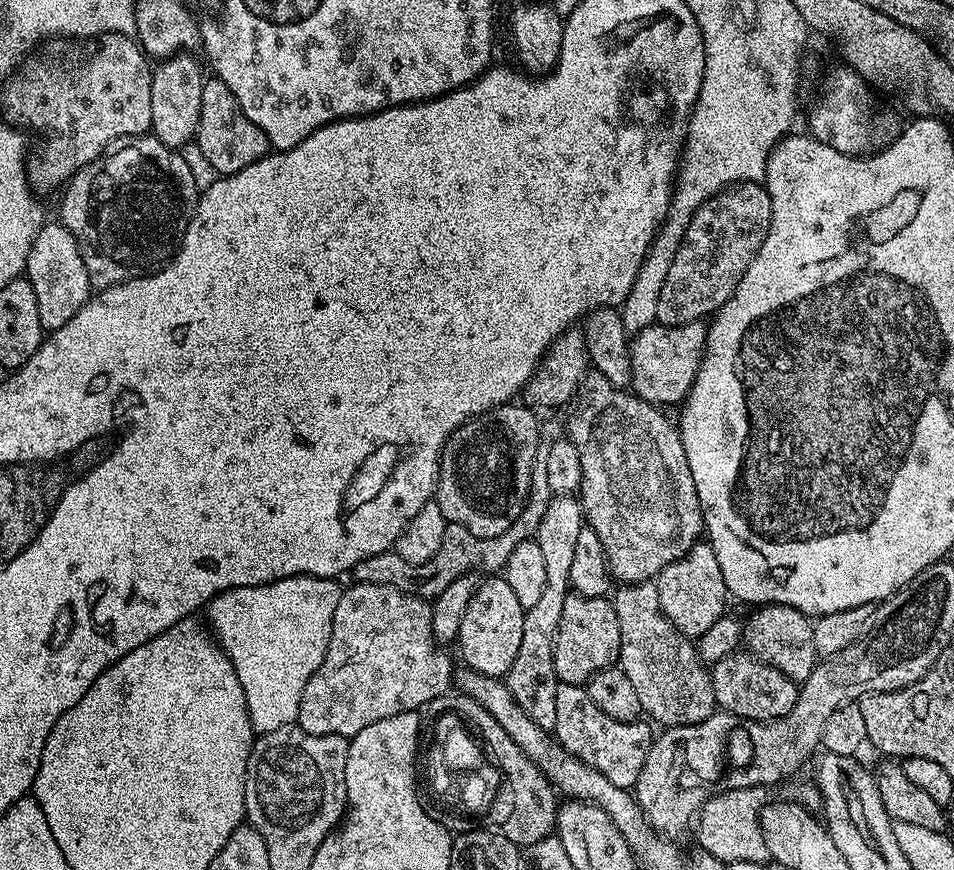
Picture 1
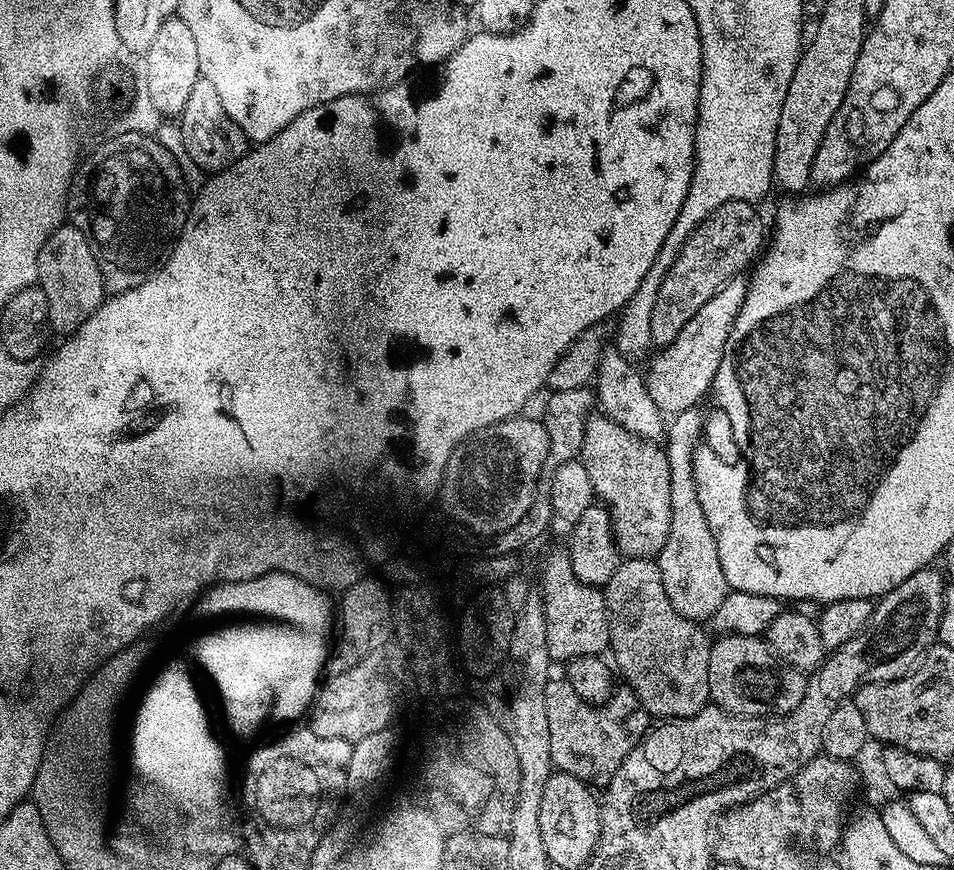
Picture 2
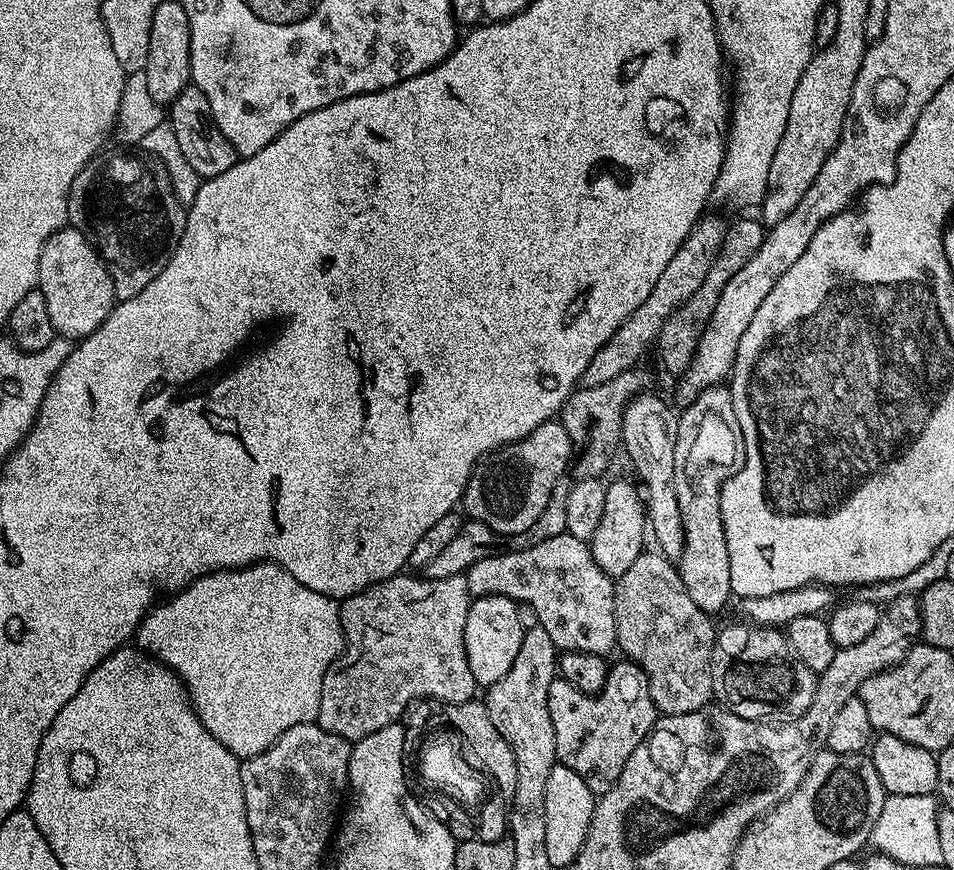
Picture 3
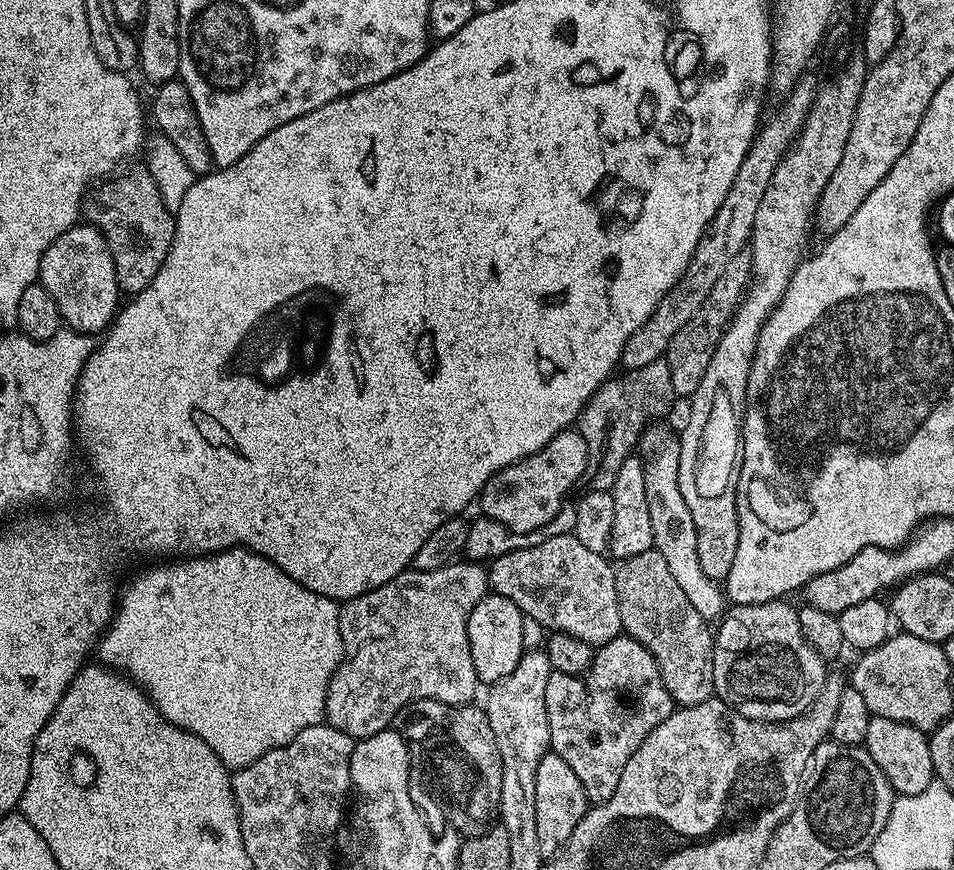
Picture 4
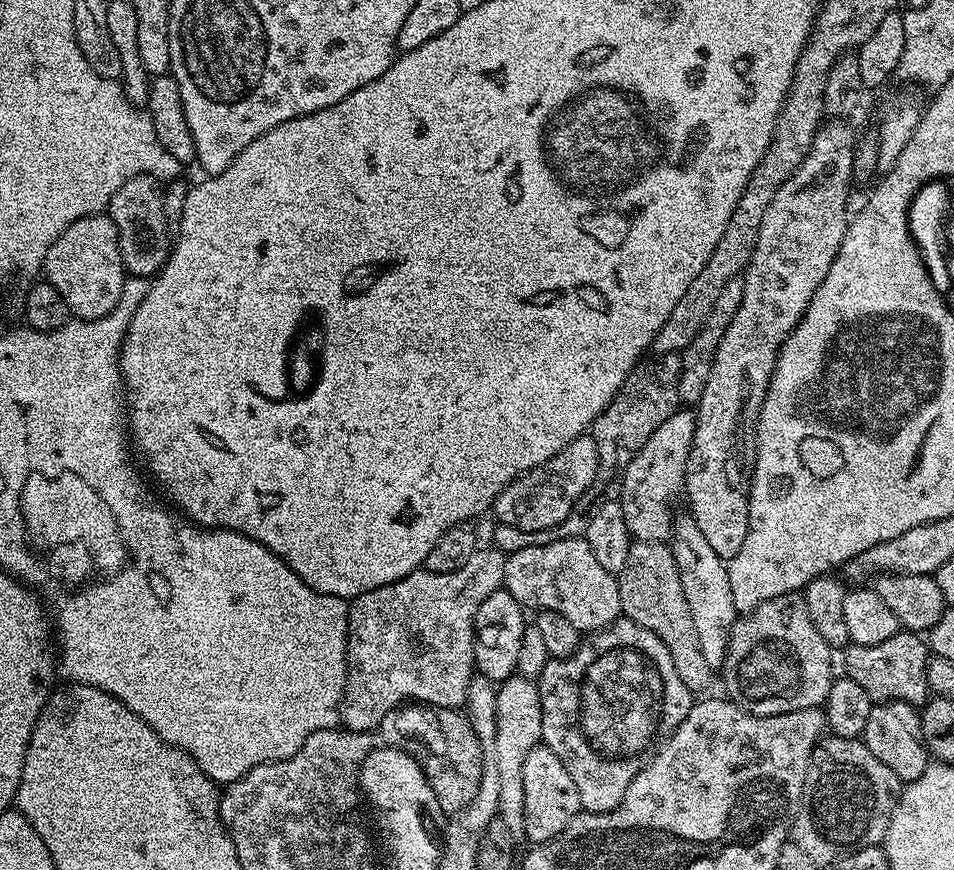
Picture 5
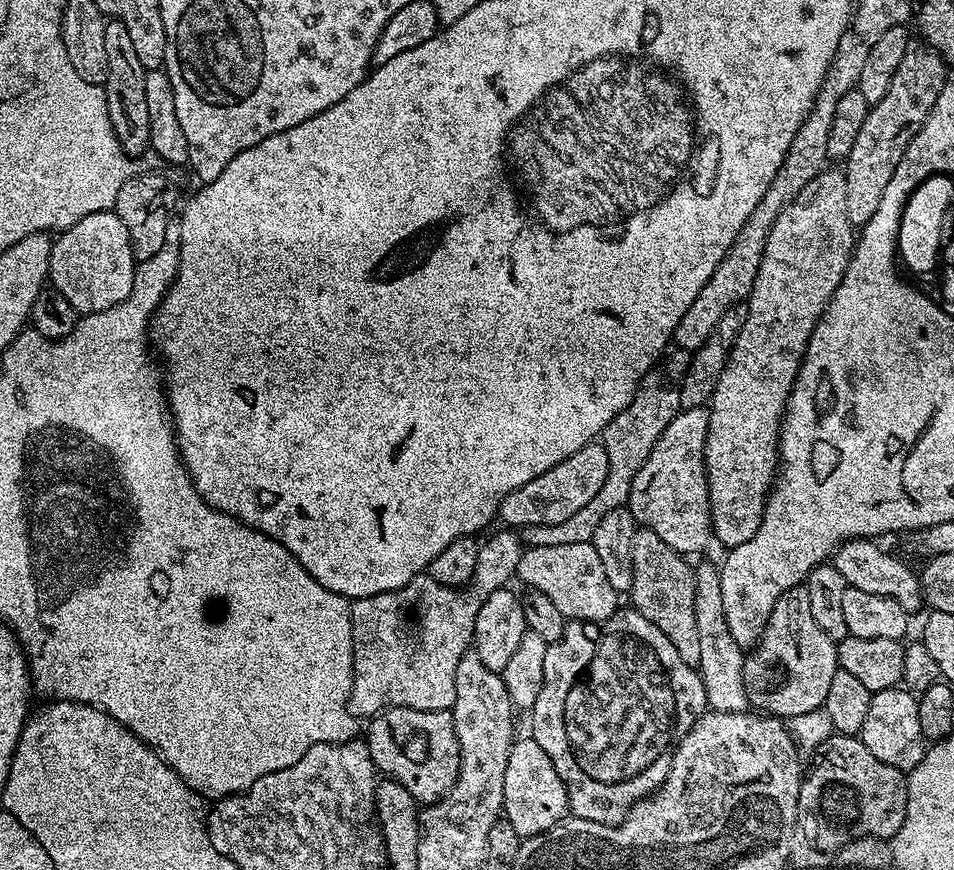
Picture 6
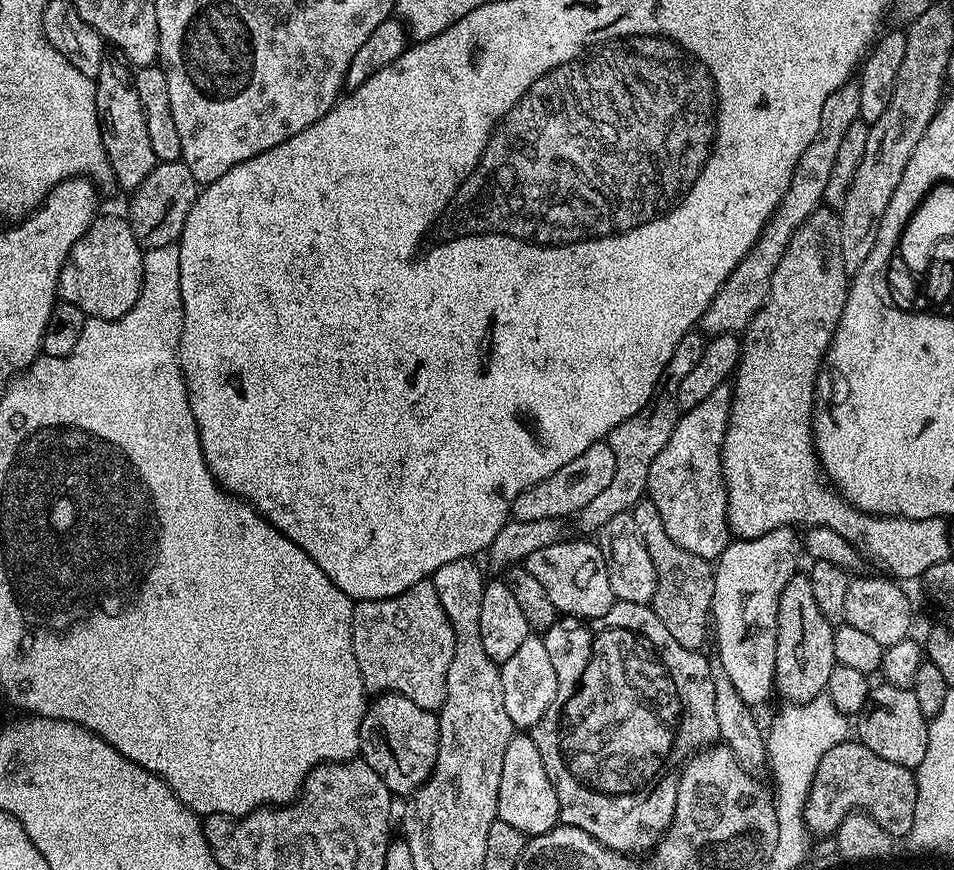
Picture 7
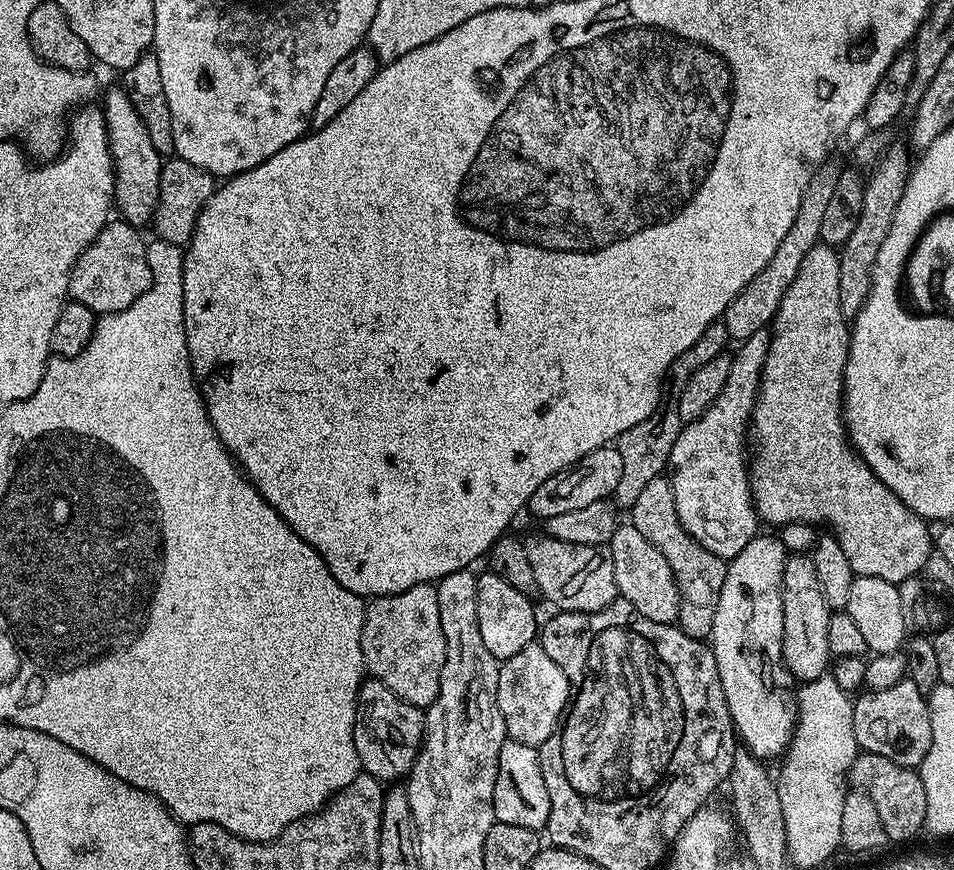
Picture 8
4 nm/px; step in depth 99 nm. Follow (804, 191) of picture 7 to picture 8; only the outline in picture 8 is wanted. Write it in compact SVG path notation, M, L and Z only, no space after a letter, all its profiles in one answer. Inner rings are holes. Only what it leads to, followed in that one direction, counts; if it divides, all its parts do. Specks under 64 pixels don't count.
M824 163L816 171L814 178L810 178L810 186L806 186L806 194L802 194L802 206L798 206L798 218L794 218L794 226L790 226L786 238L782 238L782 246L778 246L774 258L766 262L764 269L741 290L738 298L734 298L734 302L730 302L730 306L724 312L722 323L733 341L749 340L751 336L765 331L771 325L776 318L776 312L782 306L786 290L790 290L790 282L794 282L802 266L802 258L810 254L814 245L821 243L822 218L826 214L826 205L834 194L834 186L838 186L838 178L842 171L841 165L832 163Z

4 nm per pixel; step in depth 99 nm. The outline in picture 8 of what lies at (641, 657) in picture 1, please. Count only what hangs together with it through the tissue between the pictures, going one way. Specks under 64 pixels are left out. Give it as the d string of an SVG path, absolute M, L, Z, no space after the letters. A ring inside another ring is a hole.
M661 474L654 482L647 483L642 494L630 509L630 522L643 534L647 540L654 542L662 554L666 554L666 562L670 562L670 570L676 579L680 591L680 618L678 626L690 638L707 641L712 635L714 626L714 610L718 610L718 594L722 594L722 582L726 582L727 563L718 554L710 554L697 542L691 534L678 522L678 510L674 510L674 494L672 481L667 475Z

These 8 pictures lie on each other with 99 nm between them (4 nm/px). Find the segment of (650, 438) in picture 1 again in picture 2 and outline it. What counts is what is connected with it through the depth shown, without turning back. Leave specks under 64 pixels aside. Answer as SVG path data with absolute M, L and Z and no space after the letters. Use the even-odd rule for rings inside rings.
M596 414L588 421L586 438L582 449L583 463L588 465L592 491L600 496L612 514L612 527L616 530L619 551L628 558L656 558L668 542L672 533L672 506L670 484L672 470L668 465L667 451L659 443L644 440L626 430L608 414Z

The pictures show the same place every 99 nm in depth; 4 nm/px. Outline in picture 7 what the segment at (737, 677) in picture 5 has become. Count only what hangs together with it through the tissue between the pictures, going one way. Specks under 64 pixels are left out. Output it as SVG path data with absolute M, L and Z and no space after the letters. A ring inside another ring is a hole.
M797 574L786 582L778 602L776 625L776 687L785 701L801 704L825 695L830 670L836 663L834 625L818 610L814 589L807 575Z

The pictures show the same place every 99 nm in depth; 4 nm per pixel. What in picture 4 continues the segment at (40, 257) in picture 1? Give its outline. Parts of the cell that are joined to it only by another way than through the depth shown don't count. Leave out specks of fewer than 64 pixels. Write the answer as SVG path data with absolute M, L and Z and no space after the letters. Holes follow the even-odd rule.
M87 222L76 223L66 234L50 242L46 254L42 254L38 283L50 290L50 298L58 302L61 321L73 332L103 333L111 325L122 300L106 238Z

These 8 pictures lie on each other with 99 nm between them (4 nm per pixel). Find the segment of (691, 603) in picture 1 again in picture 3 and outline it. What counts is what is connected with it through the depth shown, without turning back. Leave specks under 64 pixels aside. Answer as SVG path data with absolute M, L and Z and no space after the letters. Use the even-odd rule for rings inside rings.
M713 386L698 394L696 400L678 416L678 434L674 446L674 487L678 494L678 510L682 514L684 553L678 567L684 589L702 611L716 614L733 595L730 586L730 550L726 546L726 530L720 509L720 488L733 471L732 443L738 440L738 425L731 391Z

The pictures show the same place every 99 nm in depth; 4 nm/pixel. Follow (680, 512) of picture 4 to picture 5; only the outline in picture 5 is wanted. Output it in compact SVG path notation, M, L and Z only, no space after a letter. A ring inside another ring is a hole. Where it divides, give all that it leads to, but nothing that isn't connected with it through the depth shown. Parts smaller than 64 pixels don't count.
M691 514L677 515L673 519L670 547L674 554L674 566L678 566L682 594L686 594L686 606L690 606L690 618L694 618L694 631L698 633L698 647L706 658L706 666L714 670L723 669L730 630L738 619L734 594L730 594L727 563L714 554L710 542L706 542L702 530L698 530L698 522L694 522Z

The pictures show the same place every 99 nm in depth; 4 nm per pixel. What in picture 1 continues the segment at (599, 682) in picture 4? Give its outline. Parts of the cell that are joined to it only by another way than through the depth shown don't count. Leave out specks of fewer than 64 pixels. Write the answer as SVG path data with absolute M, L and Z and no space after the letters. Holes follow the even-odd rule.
M557 683L556 693L554 694L554 726L551 731L554 739L561 748L564 748L574 758L578 758L587 768L598 770L598 774L614 782L614 786L635 789L638 782L638 774L642 774L642 762L646 762L646 754L650 750L654 739L653 725L637 718L630 722L618 722L610 718L610 714L602 714L594 702L590 702L587 691L579 684Z

